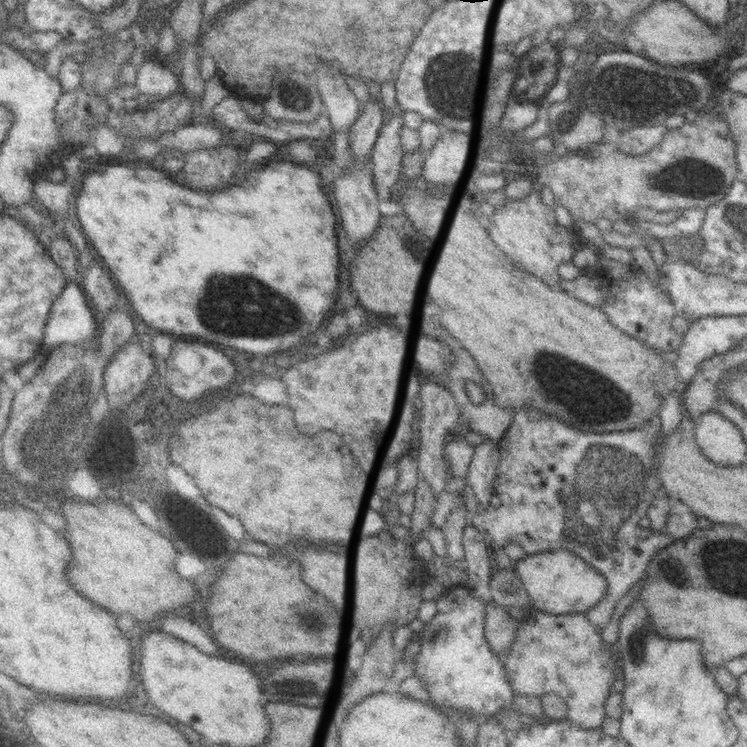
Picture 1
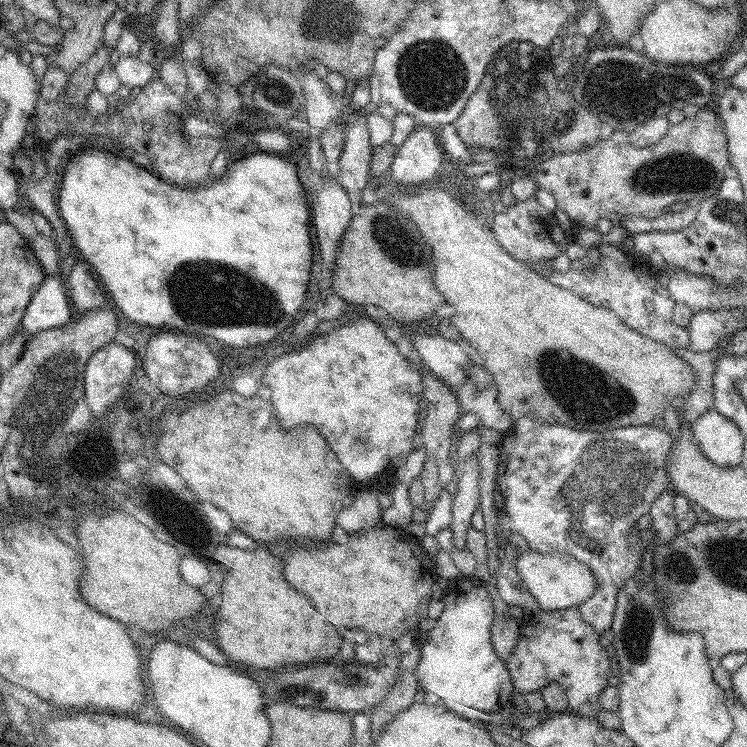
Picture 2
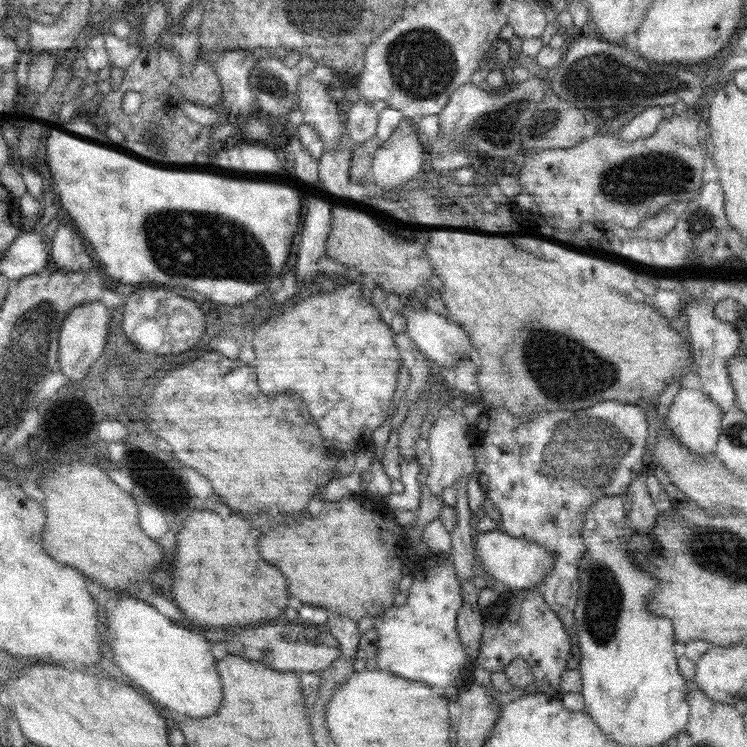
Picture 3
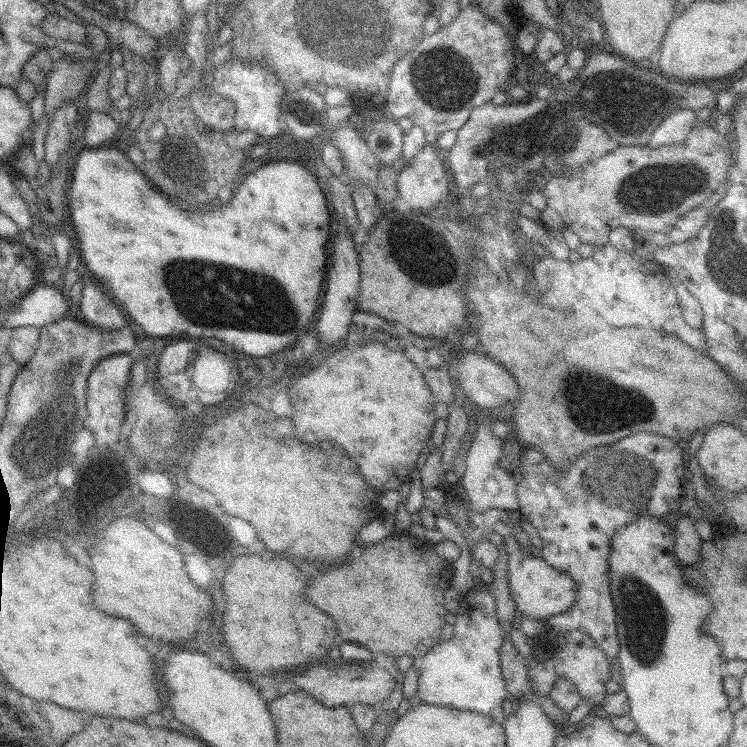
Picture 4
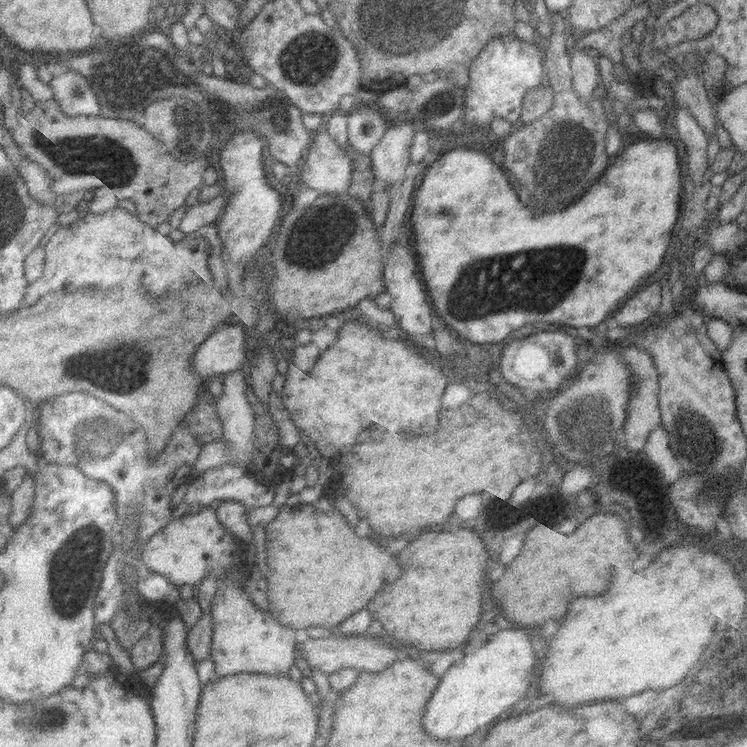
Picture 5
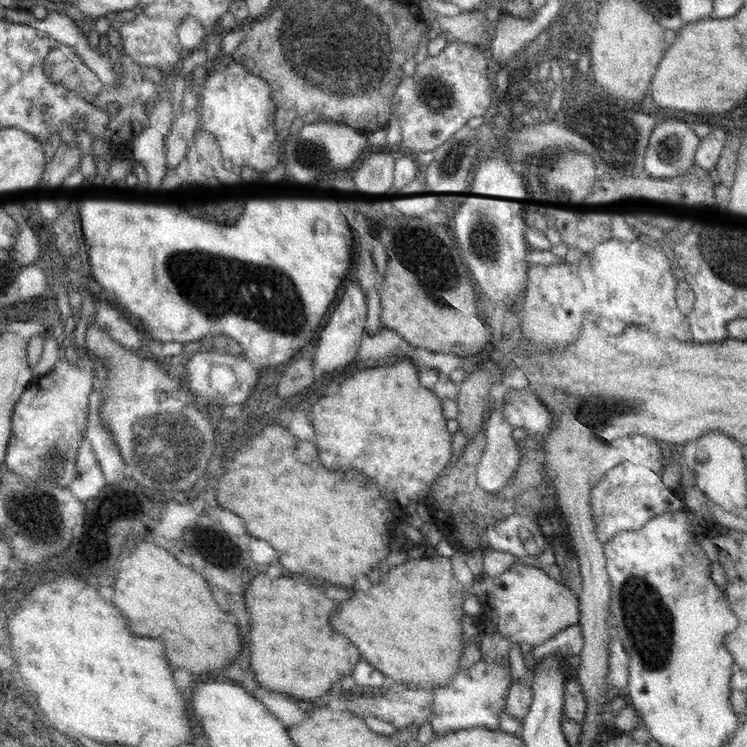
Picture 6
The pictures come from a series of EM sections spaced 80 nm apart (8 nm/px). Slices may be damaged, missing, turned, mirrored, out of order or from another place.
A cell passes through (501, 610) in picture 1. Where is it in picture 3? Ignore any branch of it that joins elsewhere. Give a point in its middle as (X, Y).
(469, 621)

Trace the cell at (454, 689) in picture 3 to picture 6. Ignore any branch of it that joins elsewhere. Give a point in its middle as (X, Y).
(476, 697)

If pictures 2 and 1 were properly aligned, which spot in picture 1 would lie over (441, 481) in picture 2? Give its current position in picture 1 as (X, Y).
(437, 484)

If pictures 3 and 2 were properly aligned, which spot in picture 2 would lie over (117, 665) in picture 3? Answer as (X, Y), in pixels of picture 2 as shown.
(173, 716)

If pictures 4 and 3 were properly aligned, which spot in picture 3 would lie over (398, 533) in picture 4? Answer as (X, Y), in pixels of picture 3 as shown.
(360, 497)

